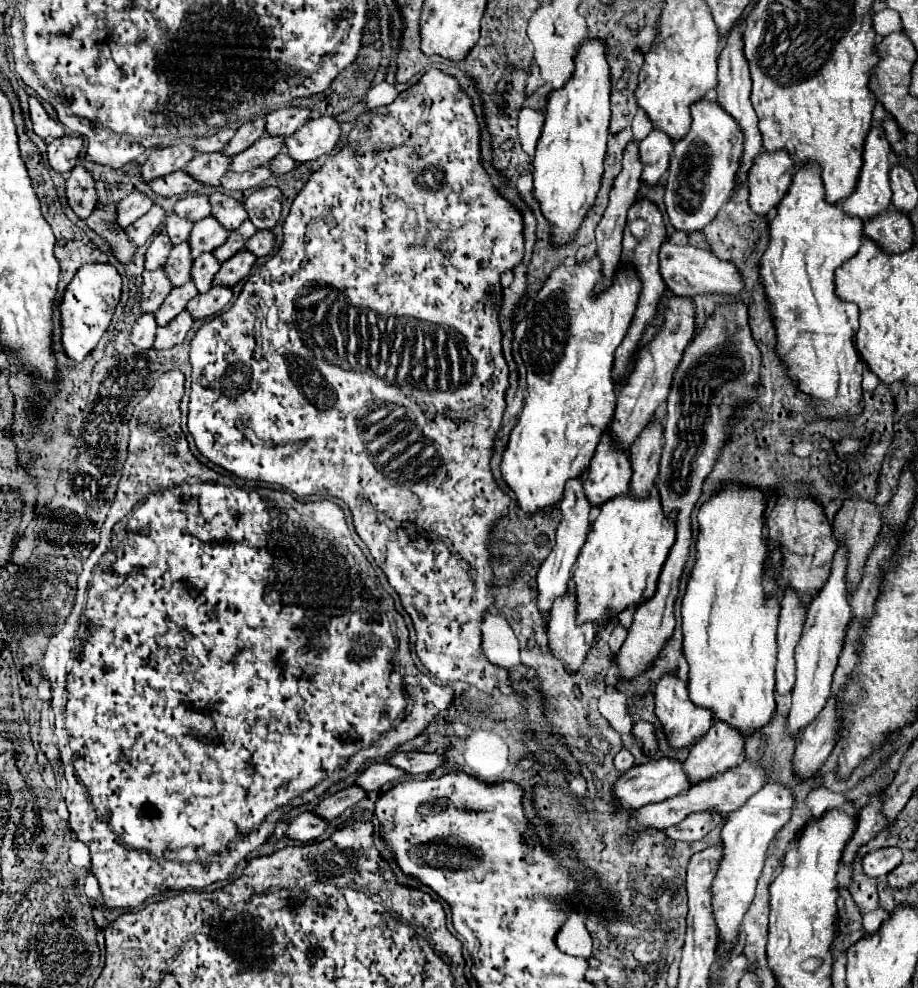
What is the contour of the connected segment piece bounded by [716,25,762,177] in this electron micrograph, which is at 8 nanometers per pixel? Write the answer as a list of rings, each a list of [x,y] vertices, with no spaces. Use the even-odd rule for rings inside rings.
[[[736,25],[732,29],[732,35],[726,39],[724,49],[720,53],[720,61],[718,61],[718,87],[716,87],[716,101],[718,105],[730,115],[734,117],[734,121],[738,123],[742,135],[744,135],[744,151],[740,157],[740,167],[738,167],[738,177],[746,175],[754,163],[754,159],[762,153],[762,137],[758,131],[758,117],[750,105],[750,71],[748,71],[748,61],[744,59],[744,51],[742,51],[744,43],[742,43],[742,33],[740,27]]]

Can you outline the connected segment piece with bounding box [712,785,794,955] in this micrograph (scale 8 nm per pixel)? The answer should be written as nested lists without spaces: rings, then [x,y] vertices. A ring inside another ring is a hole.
[[[764,785],[756,795],[752,795],[752,799],[748,799],[748,803],[744,803],[744,807],[728,815],[728,821],[722,829],[722,839],[720,839],[722,861],[720,861],[716,879],[712,881],[712,909],[714,909],[712,917],[718,929],[716,953],[720,955],[728,955],[738,941],[742,917],[754,899],[754,889],[762,873],[768,843],[780,831],[780,827],[788,823],[792,813],[792,803],[794,803],[794,797],[790,789],[780,785]]]

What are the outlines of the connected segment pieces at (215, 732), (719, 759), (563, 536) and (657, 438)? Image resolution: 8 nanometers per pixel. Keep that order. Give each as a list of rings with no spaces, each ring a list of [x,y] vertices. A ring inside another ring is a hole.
[[[168,371],[164,373],[164,377],[160,377],[154,383],[152,393],[148,393],[134,407],[134,413],[128,421],[128,427],[130,427],[128,459],[124,463],[122,479],[118,481],[115,501],[100,529],[100,543],[92,549],[90,557],[84,561],[84,569],[78,577],[78,593],[76,593],[74,609],[70,617],[66,619],[62,631],[50,639],[46,655],[43,657],[42,676],[52,687],[51,708],[55,715],[54,735],[56,747],[60,751],[60,761],[64,765],[64,779],[66,779],[64,801],[70,813],[68,823],[72,831],[76,833],[76,839],[88,845],[92,855],[92,873],[100,883],[106,905],[112,909],[140,907],[148,897],[162,893],[162,889],[172,889],[172,891],[182,891],[188,887],[202,889],[210,883],[228,879],[230,871],[240,859],[244,859],[250,851],[266,843],[272,831],[272,825],[268,823],[264,827],[262,821],[268,813],[272,813],[276,807],[286,805],[290,799],[302,795],[304,791],[316,787],[322,779],[326,779],[338,767],[348,763],[348,759],[356,755],[360,749],[364,749],[362,755],[366,755],[366,761],[374,757],[394,755],[402,743],[418,737],[428,727],[428,723],[432,721],[436,713],[446,711],[454,697],[454,691],[448,685],[434,683],[432,679],[422,675],[410,661],[406,661],[410,675],[402,679],[392,655],[396,651],[396,641],[400,643],[400,651],[408,649],[406,623],[398,611],[388,611],[396,625],[396,635],[392,633],[390,619],[380,599],[376,599],[376,597],[384,597],[386,593],[378,583],[374,567],[366,561],[360,547],[352,541],[346,519],[344,519],[344,511],[330,499],[302,503],[284,491],[270,491],[270,489],[244,491],[238,487],[204,483],[204,463],[200,463],[190,453],[186,435],[180,429],[182,395],[184,395],[182,371]]]
[[[712,723],[704,743],[692,747],[682,763],[690,785],[708,781],[744,761],[744,739],[734,733],[724,723]]]
[[[574,479],[572,483],[568,483],[566,487],[566,495],[560,503],[560,511],[562,511],[562,521],[558,525],[556,531],[556,545],[552,549],[552,553],[546,557],[546,561],[540,565],[538,569],[538,611],[544,619],[544,625],[548,625],[548,613],[554,605],[554,599],[562,597],[566,593],[566,583],[572,577],[572,565],[576,563],[576,555],[580,553],[580,547],[584,545],[584,539],[588,535],[588,501],[584,499],[584,487],[582,487],[582,479]]]
[[[664,407],[656,409],[656,423],[644,427],[640,439],[630,447],[632,479],[630,493],[638,499],[644,499],[654,489],[654,479],[658,475],[660,451],[664,445]]]

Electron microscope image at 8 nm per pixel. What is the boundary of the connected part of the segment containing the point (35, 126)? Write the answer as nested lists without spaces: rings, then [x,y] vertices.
[[[30,97],[30,119],[32,119],[32,131],[42,137],[46,143],[64,137],[64,129],[60,127],[60,123],[56,123],[56,119],[48,117],[48,113],[44,111],[42,103],[36,97]]]

